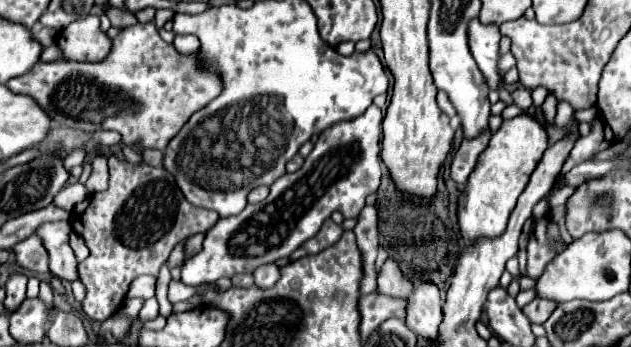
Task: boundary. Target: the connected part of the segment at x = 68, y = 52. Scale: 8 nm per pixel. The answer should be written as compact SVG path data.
M85 16L69 24L61 30L57 44L63 58L73 62L101 62L111 50L111 40L101 32L97 16Z

